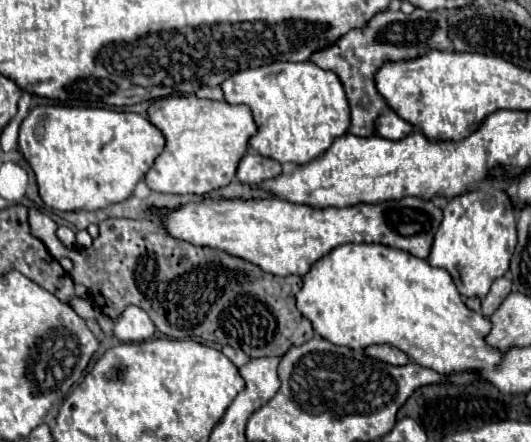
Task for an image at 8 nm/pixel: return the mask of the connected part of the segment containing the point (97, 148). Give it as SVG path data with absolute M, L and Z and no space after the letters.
M36 106L20 126L18 146L36 174L38 192L44 204L54 210L100 210L132 196L136 184L164 150L166 140L146 116L136 112L98 107Z

